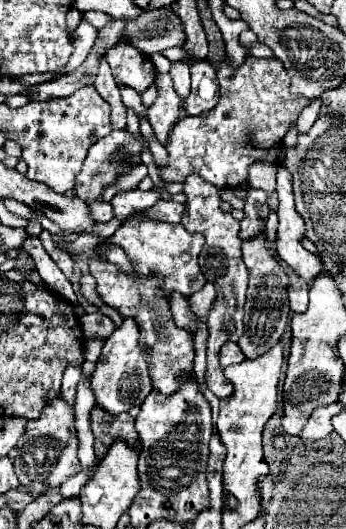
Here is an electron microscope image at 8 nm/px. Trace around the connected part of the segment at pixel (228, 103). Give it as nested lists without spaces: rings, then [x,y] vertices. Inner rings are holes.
[[[249,56],[245,60],[245,64],[235,72],[233,72],[231,64],[227,60],[223,60],[219,66],[217,82],[219,82],[219,94],[221,94],[219,104],[213,110],[203,112],[199,116],[181,118],[173,126],[167,146],[165,146],[165,150],[169,152],[169,166],[165,170],[159,170],[159,174],[165,182],[183,182],[187,174],[195,172],[201,178],[205,178],[207,182],[215,184],[217,188],[235,188],[237,184],[247,180],[247,166],[251,162],[255,162],[255,160],[277,162],[277,150],[281,148],[281,140],[283,140],[285,132],[297,120],[303,106],[307,106],[311,102],[309,98],[289,92],[289,74],[277,58],[263,60],[263,58]]]

